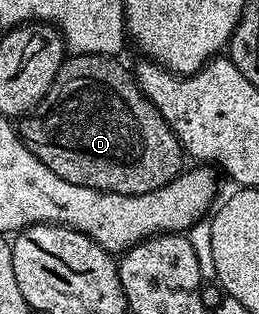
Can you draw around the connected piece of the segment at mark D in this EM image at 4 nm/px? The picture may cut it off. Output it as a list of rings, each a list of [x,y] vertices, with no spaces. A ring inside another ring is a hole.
[[[73,54],[61,63],[45,97],[31,111],[20,117],[22,142],[59,178],[75,186],[87,186],[115,194],[147,194],[167,186],[183,171],[183,149],[177,135],[155,110],[137,84],[134,73],[120,64],[120,59],[99,54]]]

